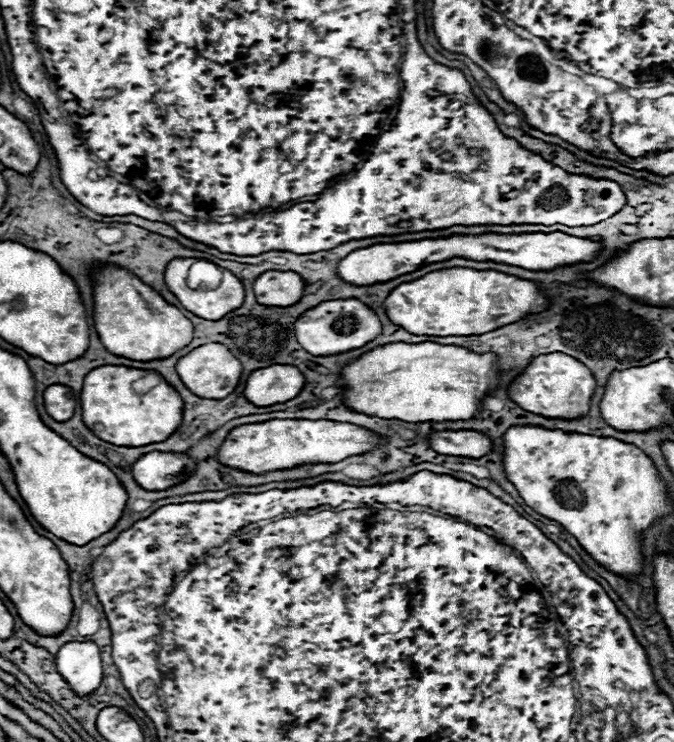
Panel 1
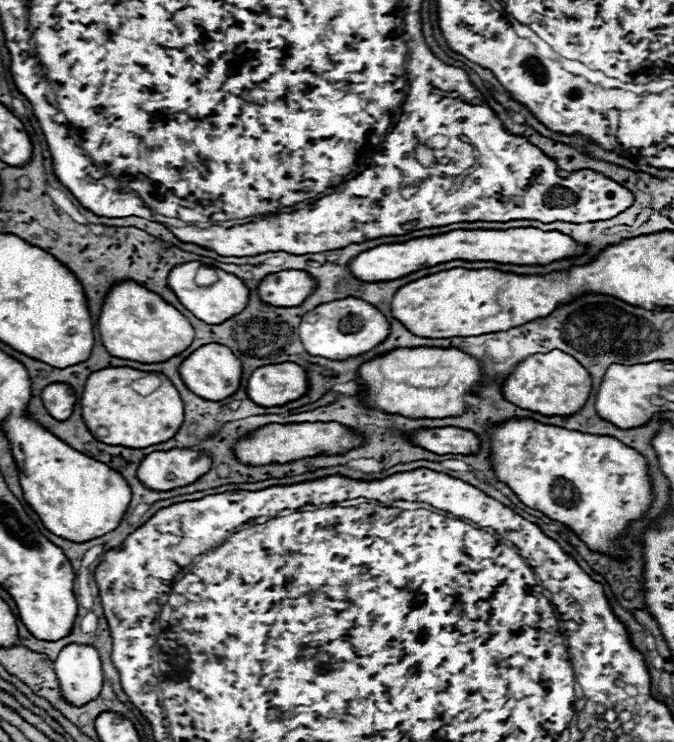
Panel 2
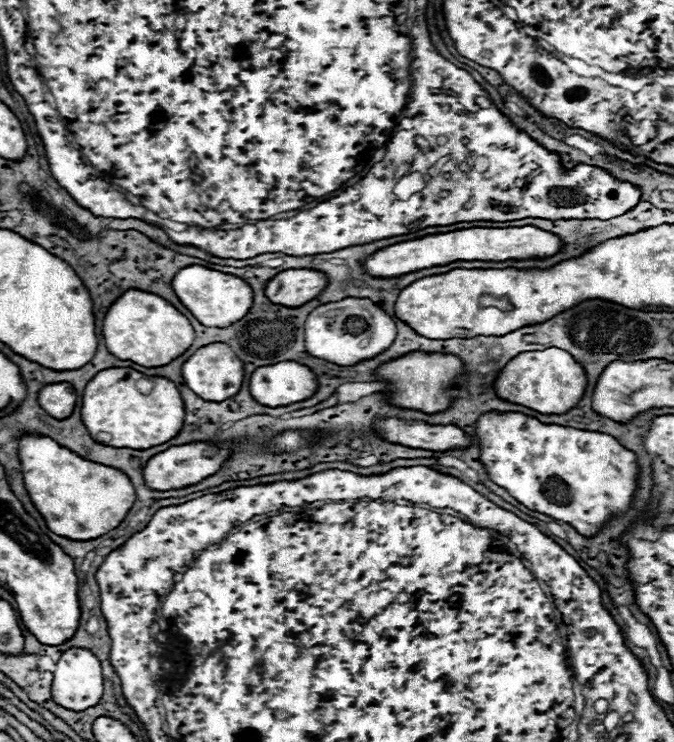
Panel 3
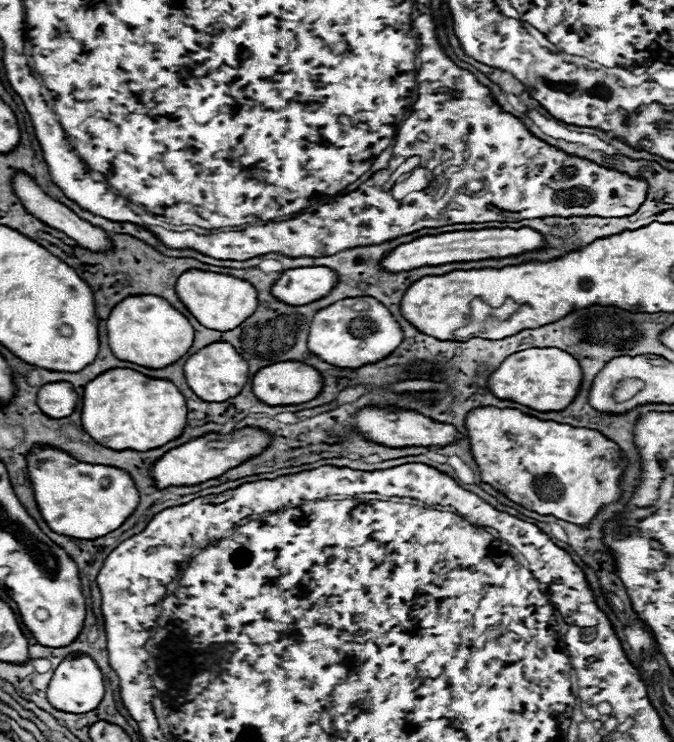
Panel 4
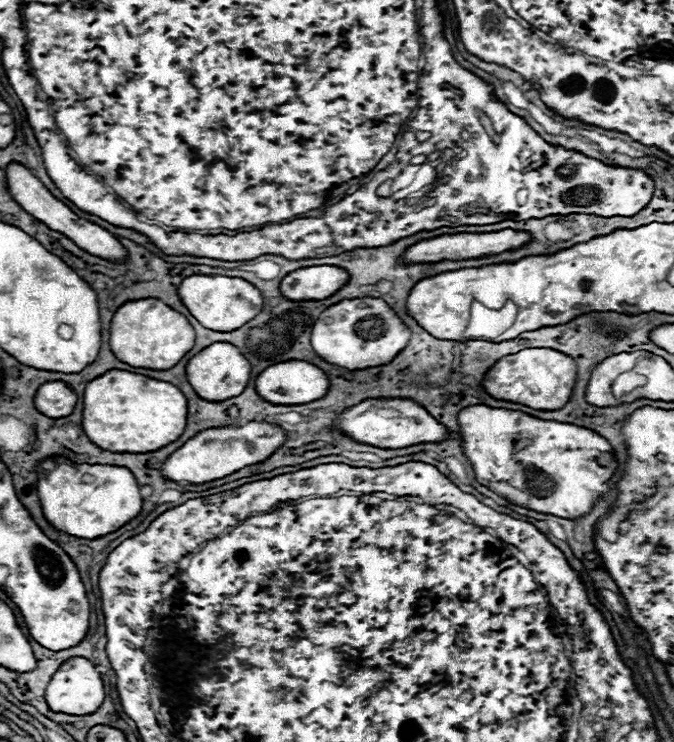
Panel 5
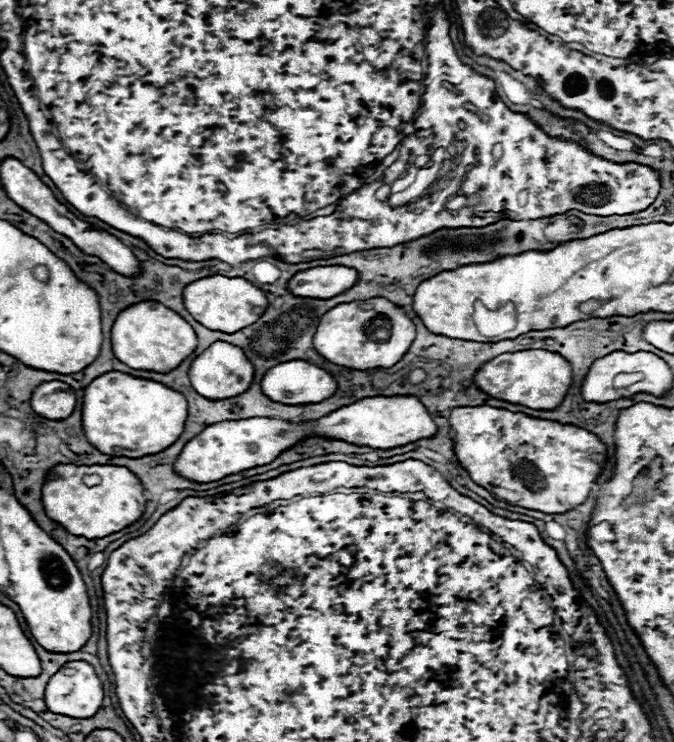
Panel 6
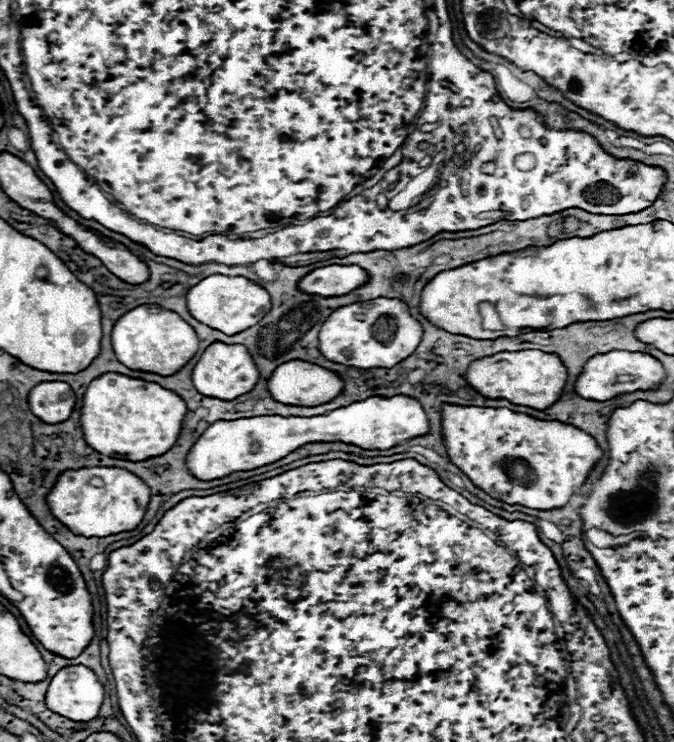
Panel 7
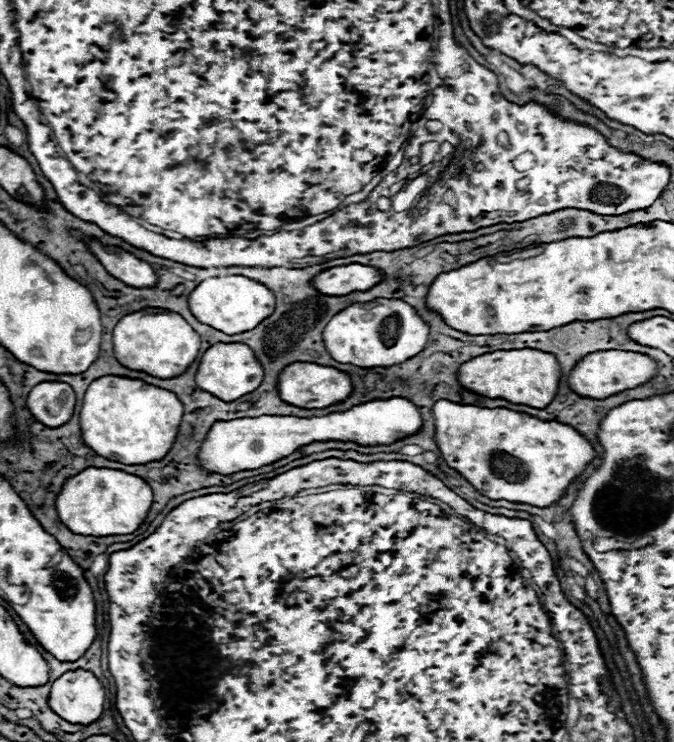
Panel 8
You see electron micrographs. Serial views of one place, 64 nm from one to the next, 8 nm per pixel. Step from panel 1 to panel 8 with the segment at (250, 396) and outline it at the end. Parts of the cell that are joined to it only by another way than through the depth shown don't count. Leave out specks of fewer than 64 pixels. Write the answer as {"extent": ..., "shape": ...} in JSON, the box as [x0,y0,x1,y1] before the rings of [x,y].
{"extent":[278,364,352,408],"shape":[[[290,364],[282,370],[278,380],[278,390],[282,400],[288,404],[294,404],[298,408],[328,408],[332,404],[344,402],[352,394],[352,378],[332,366],[320,366],[320,364]]]}

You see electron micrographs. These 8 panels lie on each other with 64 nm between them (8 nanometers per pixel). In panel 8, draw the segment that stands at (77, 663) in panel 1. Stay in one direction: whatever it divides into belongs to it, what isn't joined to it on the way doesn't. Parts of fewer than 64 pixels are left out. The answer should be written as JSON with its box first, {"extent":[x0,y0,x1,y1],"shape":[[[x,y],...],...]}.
{"extent":[50,670,104,724],"shape":[[[72,670],[52,682],[50,710],[70,724],[92,724],[104,710],[104,686],[88,670]]]}

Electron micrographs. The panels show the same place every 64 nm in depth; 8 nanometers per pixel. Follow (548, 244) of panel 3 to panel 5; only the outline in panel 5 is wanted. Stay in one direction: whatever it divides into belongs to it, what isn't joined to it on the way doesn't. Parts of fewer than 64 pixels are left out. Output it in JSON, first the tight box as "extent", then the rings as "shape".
{"extent":[404,230,530,262],"shape":[[[500,230],[488,234],[444,234],[432,240],[422,240],[406,250],[404,260],[438,262],[438,260],[462,260],[470,256],[488,256],[526,244],[530,236],[516,230]]]}

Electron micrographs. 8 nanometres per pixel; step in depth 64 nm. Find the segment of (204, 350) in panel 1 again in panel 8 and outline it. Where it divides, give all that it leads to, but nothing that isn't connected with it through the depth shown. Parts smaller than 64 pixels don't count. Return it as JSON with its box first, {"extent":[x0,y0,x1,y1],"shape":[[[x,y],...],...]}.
{"extent":[196,342,264,402],"shape":[[[218,342],[218,344],[210,346],[204,352],[202,362],[198,366],[198,372],[196,372],[198,388],[224,400],[224,402],[232,402],[232,400],[238,400],[240,396],[254,392],[262,384],[262,380],[264,380],[262,364],[254,356],[254,350],[242,342],[230,342],[230,344]]]}

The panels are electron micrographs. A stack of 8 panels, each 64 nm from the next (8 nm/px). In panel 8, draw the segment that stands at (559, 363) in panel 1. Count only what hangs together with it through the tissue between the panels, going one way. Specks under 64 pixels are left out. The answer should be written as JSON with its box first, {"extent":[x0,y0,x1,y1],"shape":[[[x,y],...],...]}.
{"extent":[458,348,560,408],"shape":[[[522,348],[522,350],[496,350],[476,358],[470,358],[458,368],[458,382],[462,388],[486,398],[502,398],[512,404],[524,404],[530,408],[544,408],[552,402],[558,390],[560,364],[554,354]]]}

